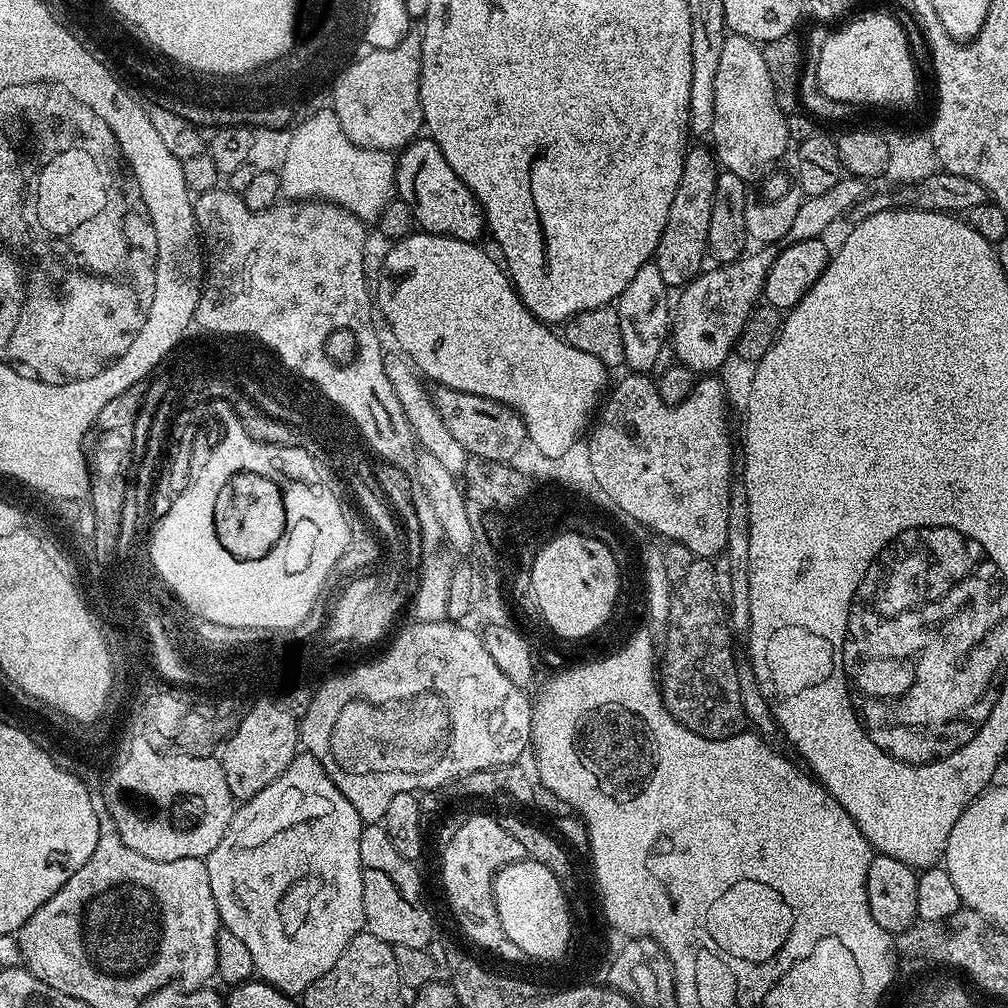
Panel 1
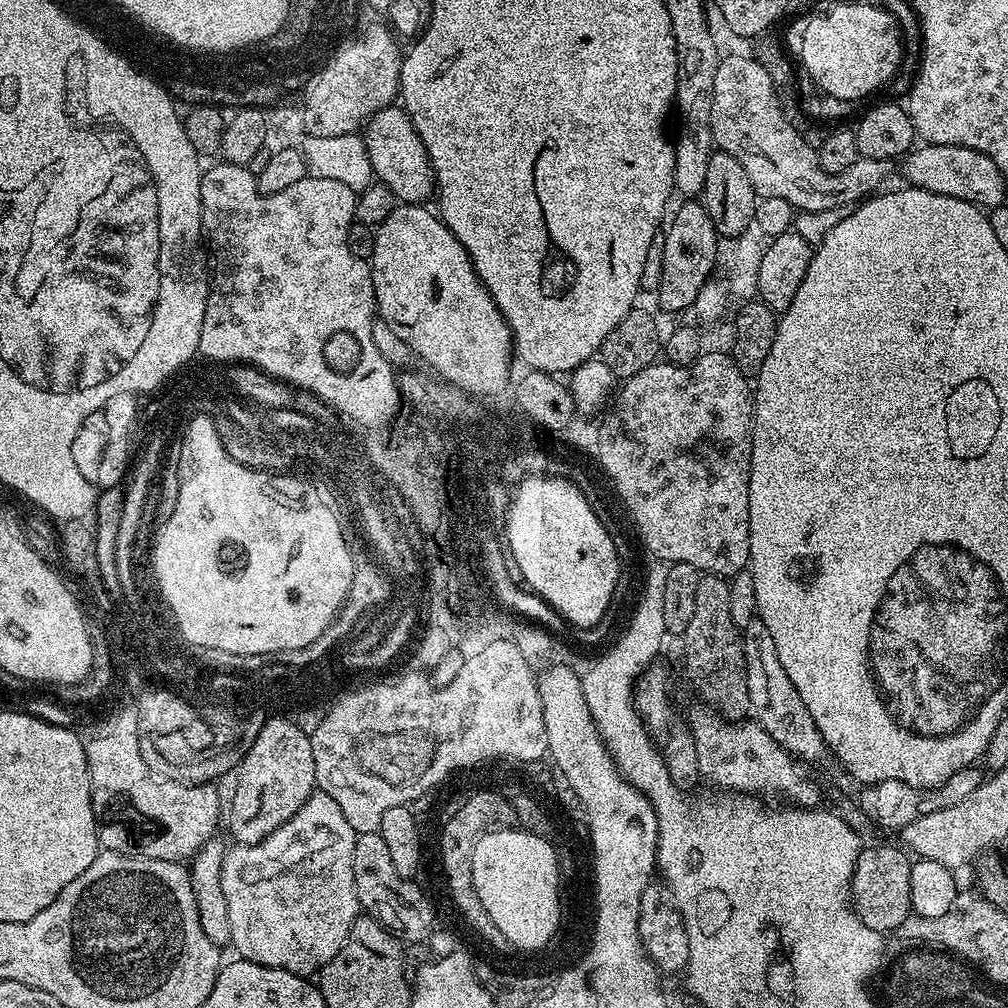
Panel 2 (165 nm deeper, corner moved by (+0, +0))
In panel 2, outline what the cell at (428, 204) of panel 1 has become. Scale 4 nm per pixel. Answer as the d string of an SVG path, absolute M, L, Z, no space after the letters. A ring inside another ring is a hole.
M389 106L378 110L369 118L362 129L366 154L370 154L373 177L379 183L390 186L397 201L405 204L424 204L433 199L436 191L436 176L432 173L432 163L414 130L412 119L400 106Z

